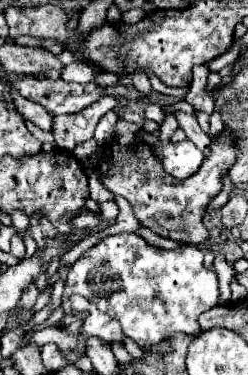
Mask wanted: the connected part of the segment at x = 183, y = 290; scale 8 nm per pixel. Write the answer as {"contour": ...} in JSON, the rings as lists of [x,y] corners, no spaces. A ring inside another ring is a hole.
{"contour":[[[118,233],[112,237],[102,239],[98,245],[94,245],[90,251],[86,251],[70,269],[66,277],[64,287],[64,314],[83,316],[85,307],[76,307],[70,302],[72,295],[78,295],[94,303],[100,311],[108,313],[110,317],[118,319],[122,325],[122,331],[126,337],[134,339],[142,349],[164,341],[170,333],[182,331],[182,333],[194,333],[198,327],[198,315],[216,307],[218,303],[218,277],[214,271],[208,271],[202,265],[202,251],[194,245],[180,245],[176,249],[160,249],[148,245],[142,237],[136,233]]]}

